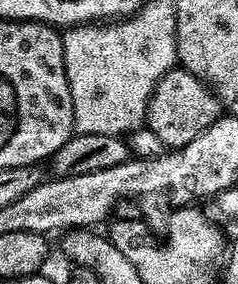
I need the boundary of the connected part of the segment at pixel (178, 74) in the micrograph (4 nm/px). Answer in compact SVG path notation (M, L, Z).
M175 65L154 86L150 104L146 110L145 126L160 137L166 149L183 147L192 141L192 137L200 137L208 125L220 118L220 104L217 95L206 84L201 83L192 73Z

